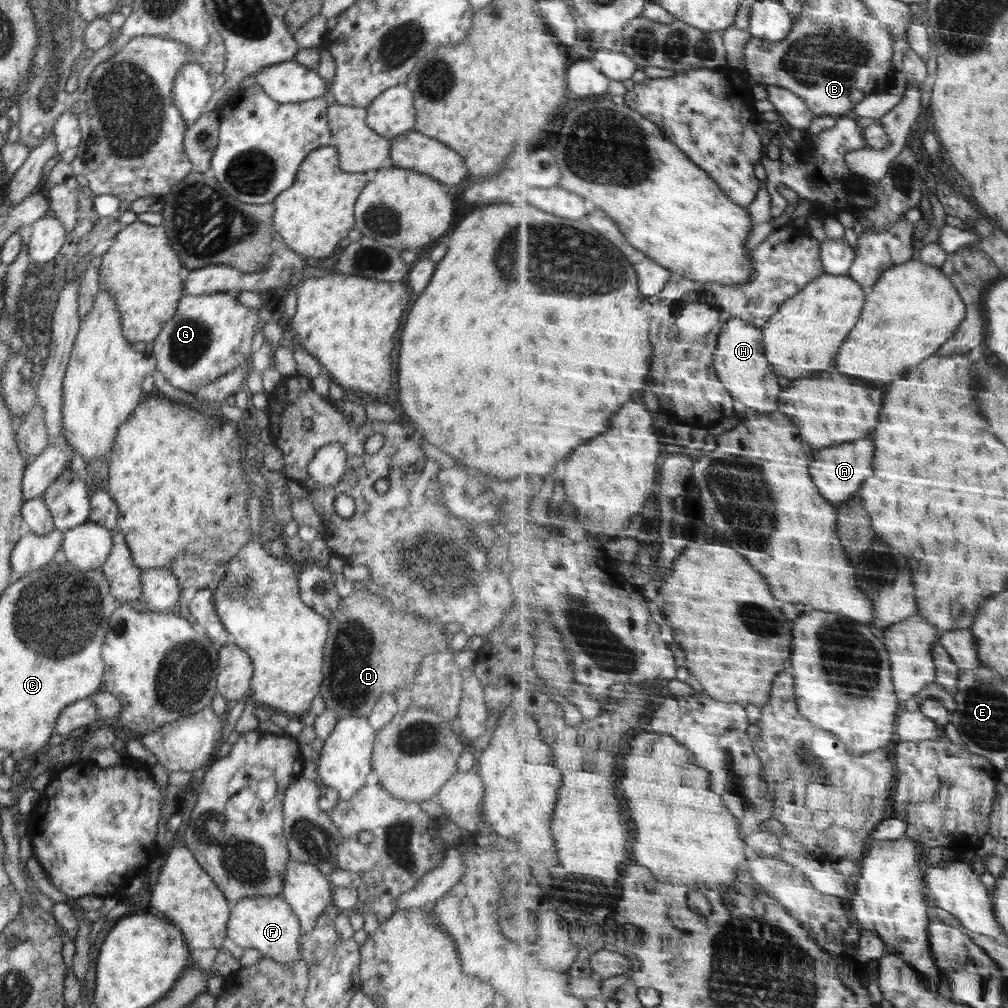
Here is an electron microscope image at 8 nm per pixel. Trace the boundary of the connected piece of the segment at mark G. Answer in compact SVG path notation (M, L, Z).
M226 291L202 295L187 294L178 301L176 312L163 324L154 342L149 344L148 351L156 359L157 369L172 386L193 393L200 386L214 382L219 376L232 372L251 358L250 345L254 328L258 324L263 324L258 319L258 311L244 306L237 296L232 297Z

